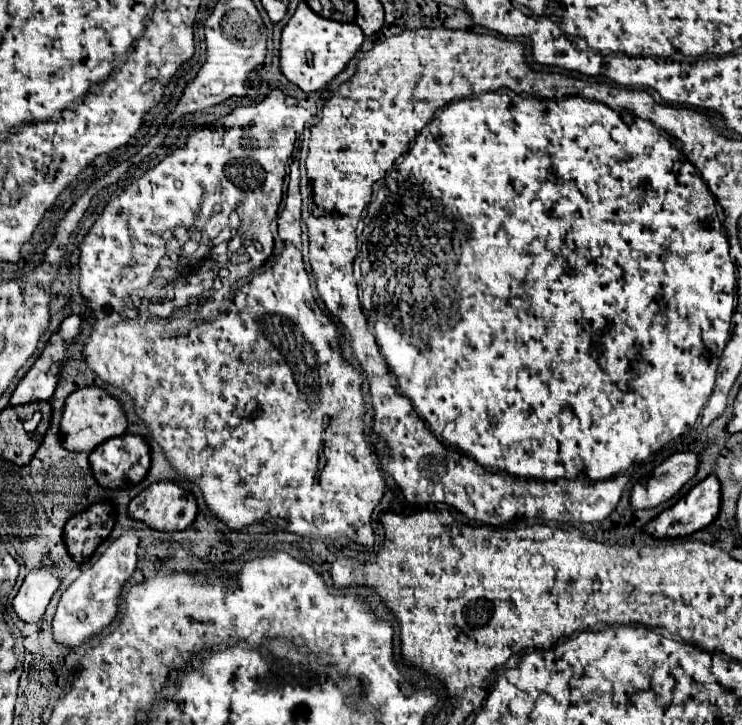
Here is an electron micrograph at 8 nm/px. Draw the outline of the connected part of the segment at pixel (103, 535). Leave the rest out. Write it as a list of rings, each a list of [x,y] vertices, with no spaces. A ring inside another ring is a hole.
[[[96,502],[96,504],[90,504],[88,510],[84,512],[78,512],[76,516],[72,516],[64,528],[64,542],[68,546],[68,552],[70,556],[76,560],[76,562],[86,562],[94,550],[98,548],[100,542],[104,542],[112,528],[114,528],[114,522],[116,522],[116,508],[108,502]]]

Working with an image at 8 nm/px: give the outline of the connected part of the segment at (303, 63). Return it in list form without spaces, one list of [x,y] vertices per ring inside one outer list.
[[[300,2],[294,16],[282,30],[280,68],[282,74],[306,92],[324,90],[356,56],[364,42],[364,34],[354,22],[334,22],[318,16],[306,2]]]

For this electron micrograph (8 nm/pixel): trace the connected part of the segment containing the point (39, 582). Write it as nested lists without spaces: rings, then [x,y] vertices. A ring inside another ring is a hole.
[[[40,566],[40,568],[32,570],[24,578],[24,582],[12,602],[14,612],[24,622],[38,622],[44,616],[44,610],[46,610],[50,598],[54,596],[54,592],[58,590],[58,586],[60,586],[60,578],[50,568]]]

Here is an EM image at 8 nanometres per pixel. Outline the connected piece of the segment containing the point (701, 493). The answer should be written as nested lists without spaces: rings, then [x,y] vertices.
[[[708,476],[696,484],[682,500],[672,508],[656,516],[644,530],[656,538],[688,536],[706,528],[716,520],[720,512],[720,482],[716,476]]]

